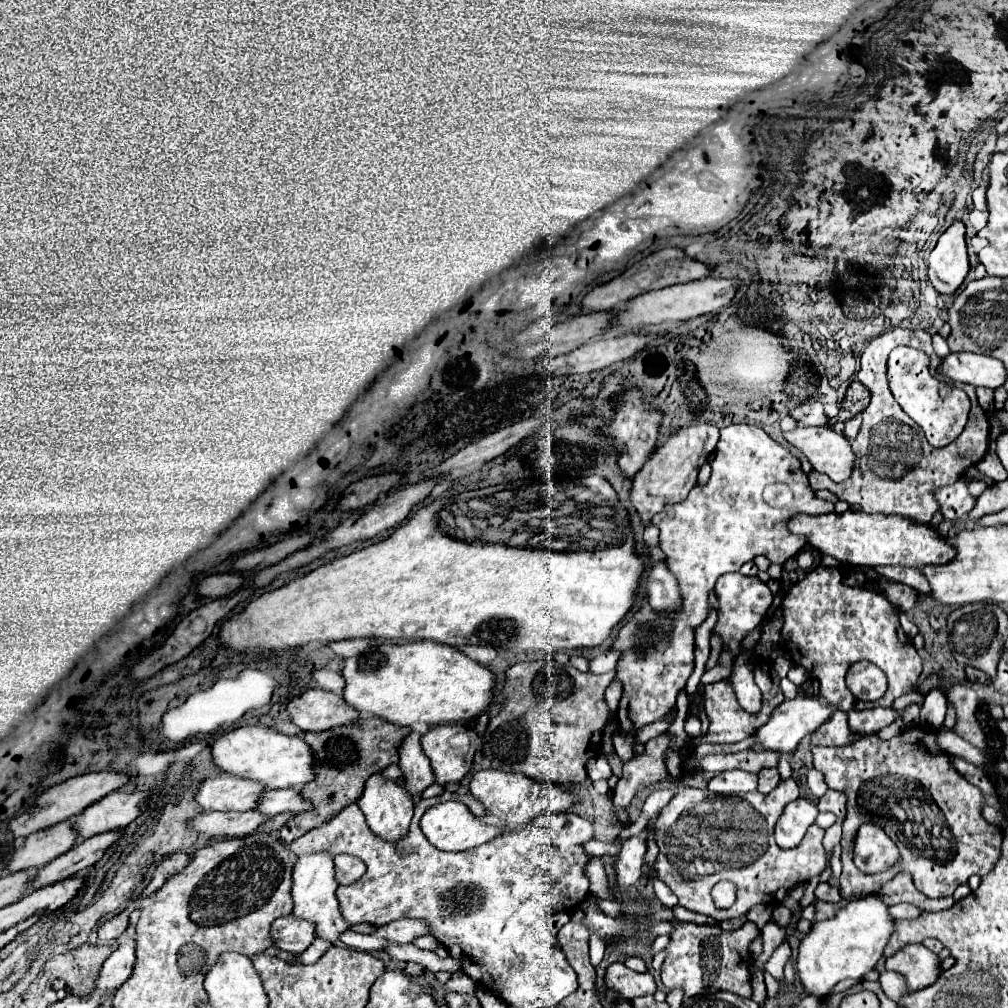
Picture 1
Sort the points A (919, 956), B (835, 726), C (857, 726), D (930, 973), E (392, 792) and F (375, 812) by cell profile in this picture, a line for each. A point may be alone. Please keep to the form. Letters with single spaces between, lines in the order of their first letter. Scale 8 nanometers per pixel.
A D
B
C
E F

